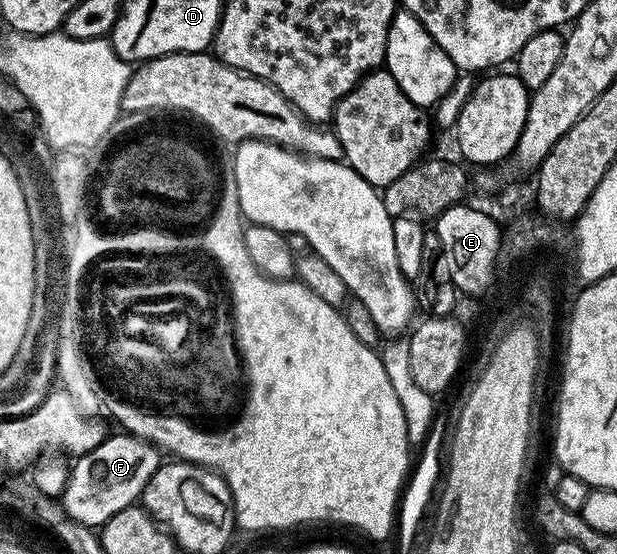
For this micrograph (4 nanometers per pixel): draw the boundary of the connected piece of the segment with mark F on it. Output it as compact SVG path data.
M115 431L112 437L111 434L104 436L102 443L93 447L93 451L74 458L63 489L61 508L78 525L102 527L117 512L142 498L145 483L153 479L160 464L161 453L155 446L140 437L132 437L126 431Z

